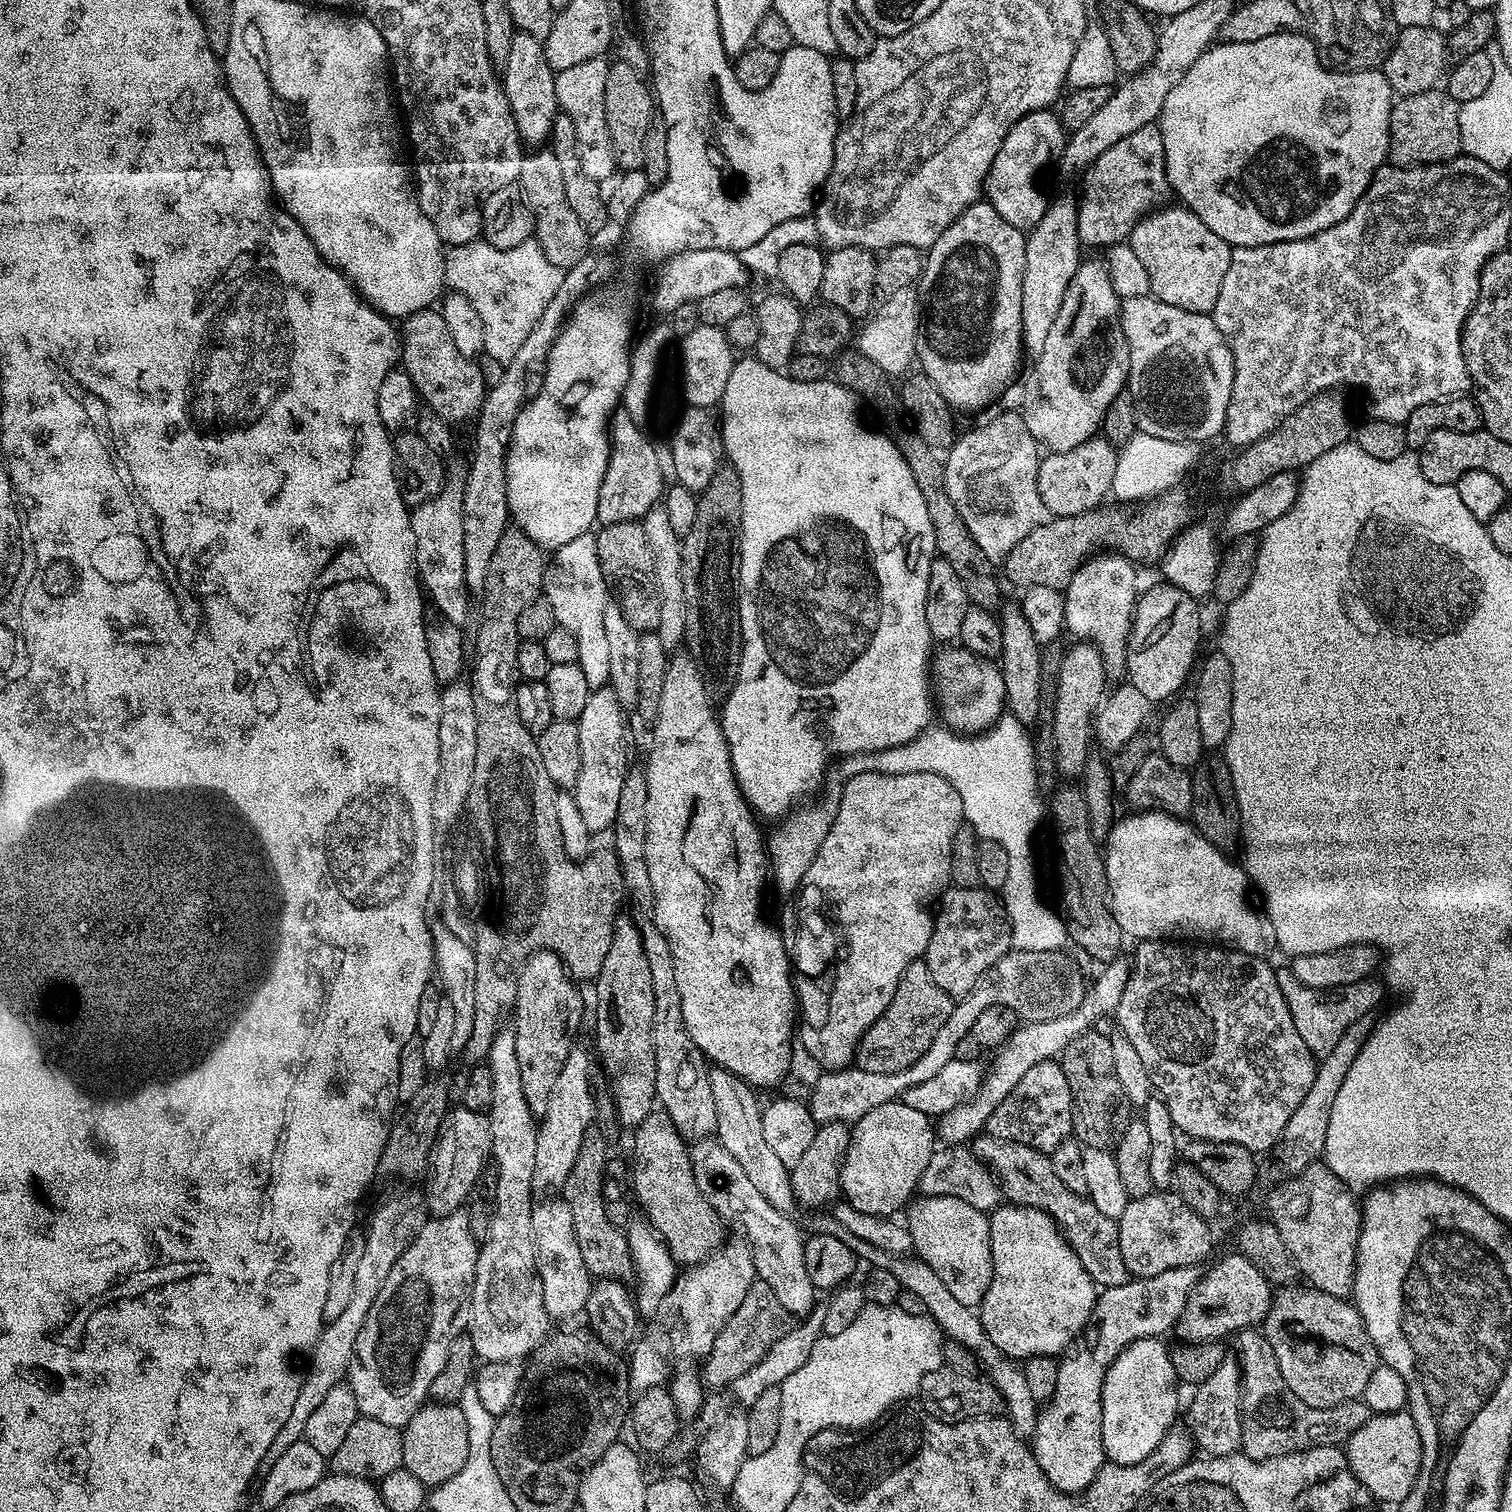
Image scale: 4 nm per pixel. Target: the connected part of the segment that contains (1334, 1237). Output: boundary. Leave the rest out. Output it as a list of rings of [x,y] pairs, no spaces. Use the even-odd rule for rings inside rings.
[[[1313,1162],[1308,1168],[1304,1169],[1299,1175],[1293,1175],[1291,1178],[1285,1179],[1285,1184],[1280,1184],[1272,1192],[1272,1197],[1268,1200],[1268,1208],[1272,1211],[1270,1222],[1280,1231],[1282,1242],[1286,1246],[1286,1250],[1290,1250],[1292,1260],[1295,1262],[1299,1275],[1305,1276],[1307,1283],[1318,1289],[1320,1292],[1325,1292],[1331,1296],[1339,1296],[1341,1298],[1347,1297],[1352,1290],[1352,1281],[1356,1278],[1356,1247],[1358,1246],[1358,1238],[1360,1237],[1360,1217],[1362,1215],[1361,1205],[1358,1200],[1355,1200],[1353,1189],[1349,1188],[1347,1184],[1342,1183],[1340,1179],[1335,1176],[1333,1172],[1328,1169],[1327,1164],[1323,1162]]]

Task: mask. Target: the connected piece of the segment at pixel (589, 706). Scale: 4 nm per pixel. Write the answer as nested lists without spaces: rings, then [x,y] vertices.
[[[611,687],[595,689],[586,698],[578,726],[578,747],[582,753],[582,766],[578,770],[578,782],[574,795],[578,811],[586,821],[589,832],[599,834],[613,827],[618,814],[618,802],[622,798],[624,779],[628,777],[628,728],[624,725],[625,709],[620,707]]]

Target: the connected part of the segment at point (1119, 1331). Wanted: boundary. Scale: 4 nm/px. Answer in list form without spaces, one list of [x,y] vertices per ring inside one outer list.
[[[1197,1265],[1175,1267],[1174,1270],[1166,1270],[1162,1274],[1129,1278],[1122,1286],[1103,1289],[1097,1295],[1096,1305],[1092,1308],[1088,1325],[1077,1336],[1076,1343],[1071,1349],[1059,1357],[1054,1394],[1039,1409],[1036,1418],[1036,1433],[1030,1437],[1032,1454],[1036,1457],[1042,1474],[1051,1482],[1052,1487],[1060,1492],[1079,1494],[1090,1486],[1090,1482],[1094,1482],[1094,1478],[1106,1463],[1100,1429],[1102,1414],[1100,1395],[1106,1370],[1114,1362],[1114,1358],[1118,1358],[1118,1354],[1122,1354],[1122,1350],[1126,1350],[1135,1340],[1160,1338],[1165,1335],[1163,1332],[1171,1333],[1186,1306],[1188,1296],[1192,1293],[1193,1285],[1197,1283],[1201,1275],[1201,1269]]]

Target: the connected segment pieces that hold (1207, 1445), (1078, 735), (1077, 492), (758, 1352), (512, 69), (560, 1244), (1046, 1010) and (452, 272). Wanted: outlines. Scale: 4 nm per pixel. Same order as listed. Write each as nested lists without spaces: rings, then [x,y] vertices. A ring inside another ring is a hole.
[[[1225,1358],[1222,1366],[1206,1378],[1206,1382],[1195,1385],[1192,1401],[1188,1404],[1188,1424],[1195,1447],[1205,1457],[1235,1456],[1241,1451],[1240,1435],[1240,1366],[1235,1359]]]
[[[1088,642],[1073,643],[1073,648],[1064,656],[1060,664],[1060,697],[1052,704],[1052,740],[1056,743],[1056,768],[1064,776],[1079,777],[1088,765],[1090,753],[1088,753],[1088,740],[1093,737],[1094,713],[1102,703],[1100,687],[1106,684],[1104,663],[1097,654],[1095,648]]]
[[[1100,434],[1082,442],[1082,446],[1076,446],[1074,450],[1049,451],[1040,461],[1036,479],[1038,498],[1042,500],[1045,513],[1049,517],[1059,518],[1099,509],[1112,492],[1117,455],[1117,445],[1111,444]]]
[[[756,1279],[750,1290],[746,1290],[746,1299],[739,1304],[738,1310],[734,1310],[730,1322],[726,1322],[718,1338],[714,1338],[714,1346],[703,1361],[702,1383],[705,1389],[727,1389],[738,1377],[746,1374],[750,1366],[758,1366],[758,1362],[766,1358],[766,1352],[778,1342],[778,1338],[782,1338],[782,1334],[788,1332],[789,1327],[790,1317],[786,1306],[778,1302],[774,1290],[770,1290],[766,1282]]]
[[[516,32],[510,45],[510,58],[506,58],[502,66],[502,83],[518,126],[518,134],[525,145],[540,146],[543,140],[545,143],[551,137],[554,118],[558,114],[555,81],[556,72],[550,62],[546,62],[543,40],[534,38],[532,34]]]
[[[544,1198],[544,1200],[535,1205],[532,1210],[532,1233],[534,1234],[534,1254],[536,1255],[536,1269],[538,1270],[538,1278],[542,1282],[542,1298],[544,1299],[544,1305],[548,1311],[549,1321],[556,1322],[556,1320],[568,1320],[571,1316],[576,1316],[585,1311],[587,1306],[587,1296],[592,1292],[592,1286],[594,1283],[593,1277],[589,1276],[586,1270],[586,1262],[582,1262],[582,1254],[578,1250],[578,1238],[574,1238],[574,1217],[570,1215],[570,1206],[563,1198],[556,1198],[556,1200],[548,1200],[552,1198]]]
[[[1015,950],[1008,951],[1002,959],[994,962],[986,974],[970,990],[968,996],[953,1003],[950,1018],[942,1022],[942,1030],[934,1034],[934,1042],[930,1042],[930,1050],[918,1058],[906,1070],[898,1070],[894,1074],[870,1074],[866,1070],[849,1066],[839,1070],[828,1070],[824,1077],[812,1088],[812,1100],[807,1101],[812,1118],[817,1125],[838,1124],[861,1120],[874,1106],[882,1106],[886,1102],[903,1097],[910,1086],[918,1086],[918,1082],[926,1082],[934,1078],[946,1062],[956,1059],[958,1042],[970,1035],[974,1021],[980,1017],[982,1010],[990,1010],[990,1006],[1006,1006],[1014,1010],[1021,1021],[1057,1020],[1059,1016],[1070,1014],[1084,1001],[1086,984],[1072,977],[1072,968],[1066,957],[1059,951],[1044,953],[1028,953]]]
[[[535,238],[510,250],[495,248],[483,239],[449,247],[444,254],[444,282],[453,292],[461,292],[478,310],[484,327],[484,352],[505,366],[518,354],[522,342],[542,318],[550,298],[562,286],[565,269],[554,266]]]

